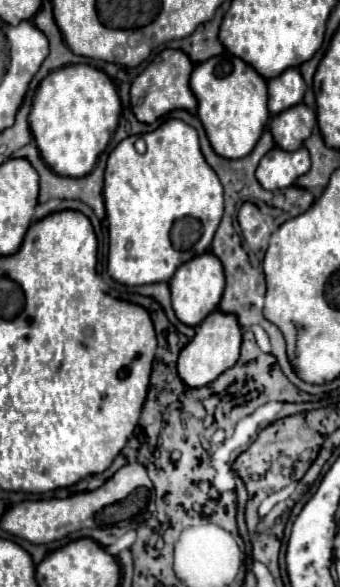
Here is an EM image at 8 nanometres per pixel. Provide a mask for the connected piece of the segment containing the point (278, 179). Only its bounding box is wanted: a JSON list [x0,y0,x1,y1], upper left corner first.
[257,147,311,189]

